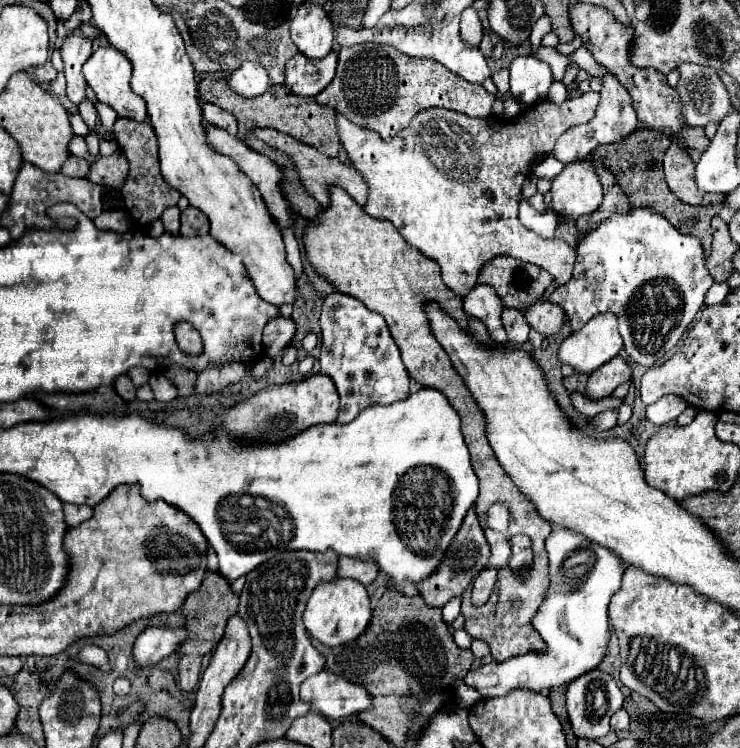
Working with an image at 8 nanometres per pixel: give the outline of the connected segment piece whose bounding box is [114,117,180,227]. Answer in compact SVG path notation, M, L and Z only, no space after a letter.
M118 117L114 123L114 139L130 163L130 173L122 185L124 205L128 209L130 217L134 219L134 223L140 227L146 227L154 219L158 219L164 209L176 205L180 199L180 193L174 191L160 173L158 141L156 141L156 133L148 121L128 121L124 117Z

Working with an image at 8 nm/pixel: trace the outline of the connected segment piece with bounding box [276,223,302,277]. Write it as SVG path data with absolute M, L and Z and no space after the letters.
M276 223L276 227L278 227L278 231L280 231L280 233L282 233L282 237L284 237L286 253L288 253L288 263L294 267L296 277L300 277L300 275L302 275L302 261L300 261L298 241L296 241L296 237L294 237L292 229L288 229L288 227L284 227L284 229L282 229L282 225L278 225L278 223Z

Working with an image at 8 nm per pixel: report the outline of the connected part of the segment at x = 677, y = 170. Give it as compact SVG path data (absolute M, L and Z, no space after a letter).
M676 141L668 147L664 155L664 175L668 187L680 197L684 203L690 205L710 205L724 201L724 193L704 193L696 189L694 181L694 161L686 147L680 147Z

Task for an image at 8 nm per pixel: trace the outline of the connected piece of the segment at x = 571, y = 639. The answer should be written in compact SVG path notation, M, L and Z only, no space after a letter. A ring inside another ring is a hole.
M552 529L552 533L546 539L546 551L550 559L550 593L544 605L540 607L540 613L532 621L532 625L544 637L548 649L510 657L504 663L486 663L480 665L476 671L470 671L464 677L464 683L476 689L482 697L506 695L508 691L518 687L542 691L570 683L582 673L596 669L606 653L606 645L608 645L606 611L610 597L620 589L624 563L612 551L598 547L594 543L590 545L590 541L568 529ZM582 553L590 555L592 563L584 559L576 563L574 557ZM568 629L586 629L586 643L576 639L576 635Z

